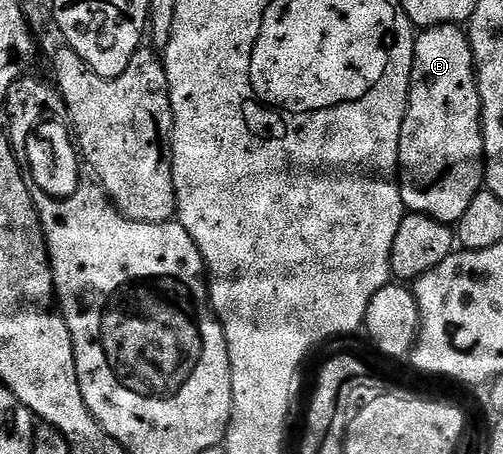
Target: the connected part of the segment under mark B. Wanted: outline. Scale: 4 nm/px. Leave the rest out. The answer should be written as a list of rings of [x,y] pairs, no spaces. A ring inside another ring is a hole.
[[[460,24],[430,25],[416,34],[413,43],[413,74],[409,84],[409,106],[399,139],[399,184],[409,213],[422,213],[436,221],[456,223],[467,211],[471,199],[482,192],[485,176],[485,144],[481,130],[481,100],[473,48]]]

